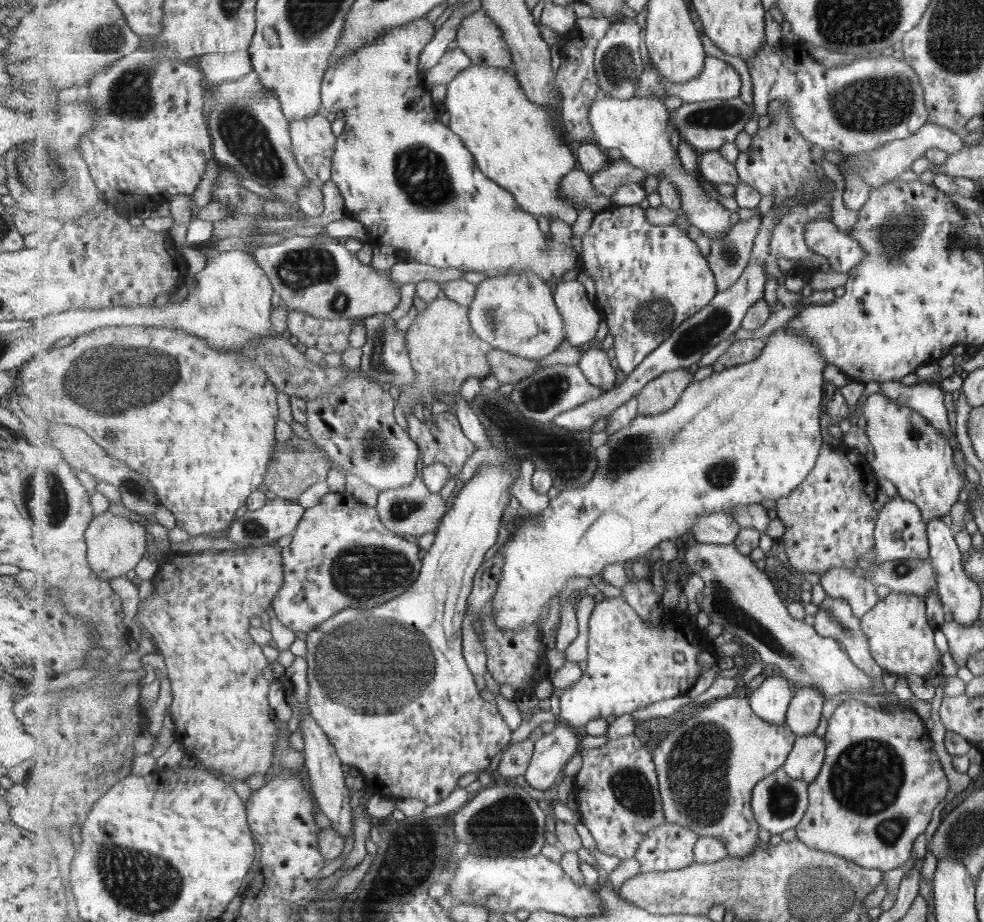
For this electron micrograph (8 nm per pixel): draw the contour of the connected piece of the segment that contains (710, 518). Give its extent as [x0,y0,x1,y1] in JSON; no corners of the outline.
[692,512,742,544]

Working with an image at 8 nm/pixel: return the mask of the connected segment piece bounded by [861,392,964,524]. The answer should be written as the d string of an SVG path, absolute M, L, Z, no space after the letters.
M878 392L866 398L861 413L866 419L866 433L870 438L871 449L874 451L874 460L871 464L877 478L889 480L895 486L897 494L917 506L925 524L935 516L942 517L945 512L949 512L949 508L958 502L957 494L964 486L964 482L953 462L952 448L942 432L938 428L934 429L914 410L898 405Z

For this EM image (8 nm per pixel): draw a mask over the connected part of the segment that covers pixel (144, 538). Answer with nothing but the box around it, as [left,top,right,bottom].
[86,511,148,582]

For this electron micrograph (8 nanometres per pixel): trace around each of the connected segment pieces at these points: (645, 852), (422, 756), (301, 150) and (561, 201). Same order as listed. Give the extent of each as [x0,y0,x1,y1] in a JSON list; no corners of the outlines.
[[635,822,700,873],[306,463,522,806],[290,114,337,183],[443,64,579,224]]

